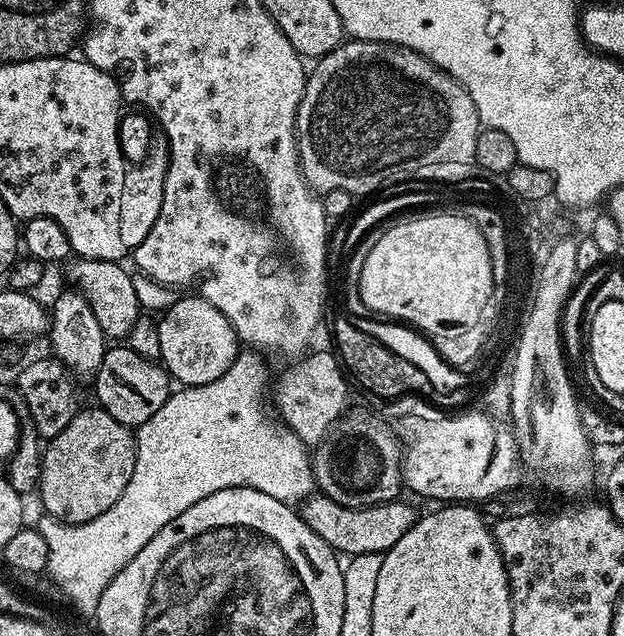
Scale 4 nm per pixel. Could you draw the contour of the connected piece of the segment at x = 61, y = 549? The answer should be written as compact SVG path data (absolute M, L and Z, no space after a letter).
M244 351L218 379L205 385L189 385L181 388L181 393L173 392L145 421L139 422L135 430L136 458L134 475L126 483L126 491L118 495L118 503L98 519L90 519L81 525L66 525L52 517L41 516L38 531L46 539L48 566L46 576L60 588L60 593L80 613L95 614L102 591L110 587L114 575L146 547L166 523L170 523L186 507L214 495L223 489L257 489L274 499L285 503L300 503L311 498L314 493L310 453L291 432L279 433L270 425L260 411L260 384L264 381L264 365L257 354Z

